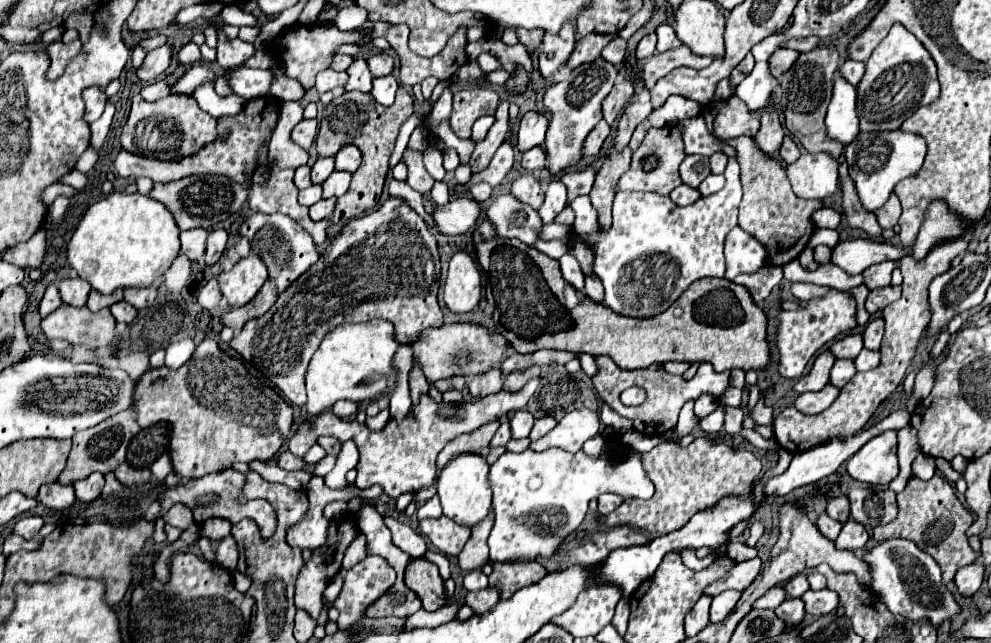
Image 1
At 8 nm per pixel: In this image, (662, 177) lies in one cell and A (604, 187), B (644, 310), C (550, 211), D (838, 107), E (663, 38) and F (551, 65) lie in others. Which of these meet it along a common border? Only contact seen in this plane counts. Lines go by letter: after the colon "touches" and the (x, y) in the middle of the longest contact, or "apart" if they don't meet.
A: touches (625, 171)
B: touches (644, 191)
C: apart
D: apart
E: apart
F: apart

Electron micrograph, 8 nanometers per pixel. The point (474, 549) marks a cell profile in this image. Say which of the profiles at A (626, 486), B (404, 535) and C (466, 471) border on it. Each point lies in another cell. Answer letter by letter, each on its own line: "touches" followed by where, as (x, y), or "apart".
A: touches (489, 533)
B: apart
C: touches (482, 519)

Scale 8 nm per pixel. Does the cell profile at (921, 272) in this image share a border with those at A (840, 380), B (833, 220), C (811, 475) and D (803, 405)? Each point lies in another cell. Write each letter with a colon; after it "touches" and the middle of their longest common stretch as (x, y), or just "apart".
A: touches (848, 380)
B: apart
C: touches (829, 439)
D: touches (816, 413)

